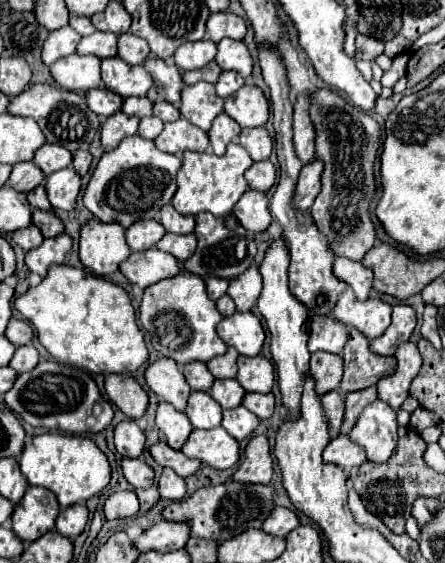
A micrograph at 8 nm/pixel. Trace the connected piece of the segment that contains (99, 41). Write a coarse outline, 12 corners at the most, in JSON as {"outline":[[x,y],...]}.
{"outline":[[93,32],[77,44],[77,54],[117,56],[117,36]]}

